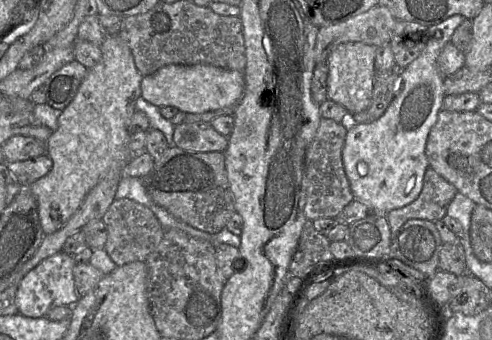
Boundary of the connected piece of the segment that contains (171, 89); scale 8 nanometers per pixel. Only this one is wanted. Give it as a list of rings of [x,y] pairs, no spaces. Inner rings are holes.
[[[170,64],[143,76],[140,88],[141,96],[157,107],[174,106],[185,113],[203,113],[235,107],[244,93],[244,75],[207,64]]]

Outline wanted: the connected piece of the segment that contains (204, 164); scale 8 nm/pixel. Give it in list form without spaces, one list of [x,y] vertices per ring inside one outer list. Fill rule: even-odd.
[[[171,146],[141,180],[157,205],[184,223],[212,235],[226,227],[235,212],[223,152],[193,152]]]

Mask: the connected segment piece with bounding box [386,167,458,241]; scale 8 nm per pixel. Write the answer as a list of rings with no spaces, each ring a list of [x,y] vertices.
[[[428,167],[419,197],[412,203],[386,214],[392,241],[402,225],[410,219],[424,219],[433,222],[442,220],[447,215],[447,208],[457,193],[458,190],[454,185]]]

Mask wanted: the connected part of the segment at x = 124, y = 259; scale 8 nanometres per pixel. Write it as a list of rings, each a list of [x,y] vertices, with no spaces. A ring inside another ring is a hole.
[[[128,198],[115,199],[101,219],[108,233],[104,249],[117,266],[145,261],[163,238],[164,228],[152,210]]]

